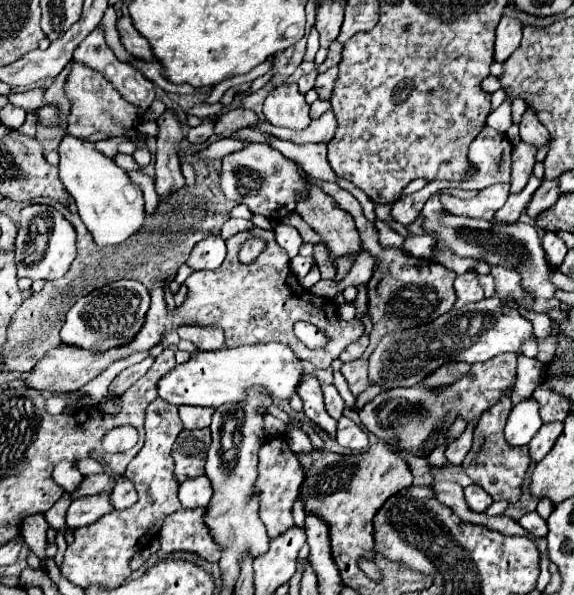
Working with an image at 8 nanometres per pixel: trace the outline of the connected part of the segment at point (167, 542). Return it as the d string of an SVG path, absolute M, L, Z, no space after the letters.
M206 507L196 509L178 509L168 515L158 533L160 551L170 555L174 551L192 551L202 555L208 561L218 561L222 547L212 537L208 525L204 523Z

